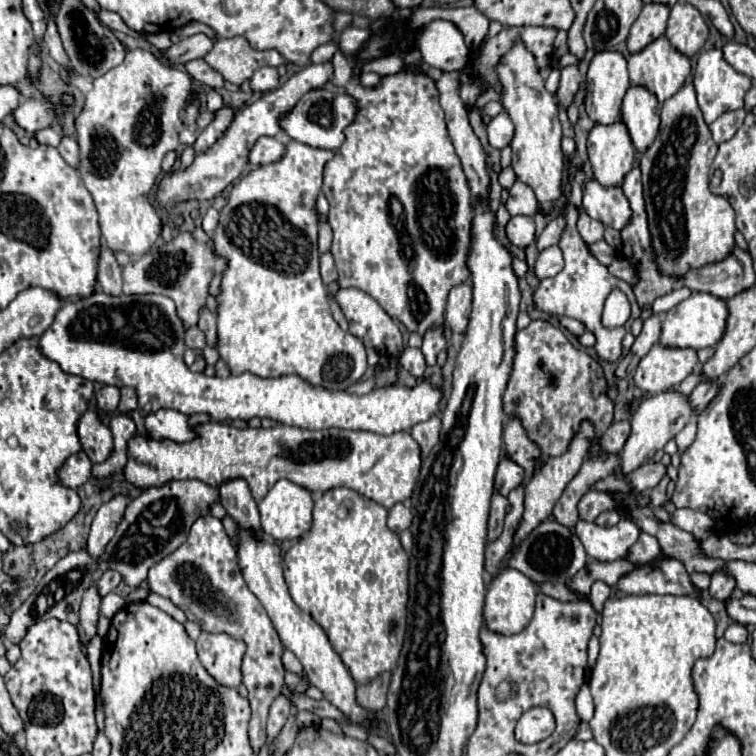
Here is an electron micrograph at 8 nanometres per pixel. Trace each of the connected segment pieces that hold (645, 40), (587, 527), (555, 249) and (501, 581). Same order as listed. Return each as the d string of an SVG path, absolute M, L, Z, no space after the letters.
M645 4L639 18L631 26L629 38L627 38L627 48L633 54L635 50L643 50L649 42L665 34L667 28L667 18L669 18L669 6L667 4Z
M625 516L611 528L601 528L594 522L581 520L575 532L581 544L585 546L585 552L601 562L613 562L625 558L629 548L637 542L641 534L637 524Z
M551 246L543 250L535 262L535 274L539 280L555 276L557 272L561 272L561 268L563 268L563 254L559 246Z
M501 568L499 574L495 574L489 582L487 596L485 596L485 626L491 632L511 636L519 634L531 620L533 608L535 608L535 596L537 596L537 586L519 570L513 568Z

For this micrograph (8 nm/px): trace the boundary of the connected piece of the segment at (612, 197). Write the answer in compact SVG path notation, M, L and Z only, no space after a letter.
M595 178L583 188L583 208L591 218L615 230L621 230L631 220L631 208L627 198L623 198L623 190L619 186L601 186Z

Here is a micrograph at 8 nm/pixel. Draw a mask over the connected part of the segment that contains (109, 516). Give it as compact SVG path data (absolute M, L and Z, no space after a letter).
M117 494L113 496L109 502L105 502L97 516L93 518L93 524L91 524L91 534L89 534L89 544L87 544L87 550L93 558L97 558L107 542L115 536L115 528L119 526L119 522L123 520L123 512L125 508L129 506L131 498L125 496L125 494Z

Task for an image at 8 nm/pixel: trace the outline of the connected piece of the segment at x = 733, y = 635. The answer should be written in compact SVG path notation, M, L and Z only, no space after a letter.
M734 623L727 628L724 633L724 638L735 644L743 644L747 641L748 631L745 626Z

